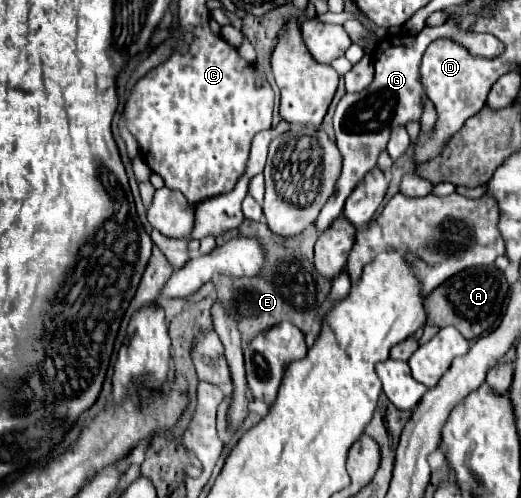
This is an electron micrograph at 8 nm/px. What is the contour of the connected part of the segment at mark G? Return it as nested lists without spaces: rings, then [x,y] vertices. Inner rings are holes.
[[[452,18],[452,20],[448,20],[448,22],[444,22],[442,26],[426,26],[418,36],[410,36],[410,34],[390,34],[390,36],[386,36],[384,40],[380,40],[380,44],[378,44],[378,48],[376,48],[376,52],[374,52],[374,68],[376,68],[376,76],[374,76],[374,82],[366,88],[366,90],[362,90],[362,92],[356,92],[356,94],[346,94],[340,102],[338,102],[338,108],[336,108],[336,114],[334,114],[334,130],[336,130],[336,144],[340,146],[340,152],[342,152],[342,156],[344,156],[344,168],[342,168],[342,176],[340,176],[340,182],[338,182],[338,186],[336,186],[336,194],[326,202],[326,206],[324,206],[324,210],[320,212],[320,216],[318,216],[318,220],[316,220],[316,228],[318,228],[318,234],[322,234],[322,232],[326,232],[330,226],[332,226],[332,222],[336,220],[336,218],[340,218],[340,212],[342,212],[342,208],[344,208],[344,202],[346,202],[346,198],[350,196],[350,192],[354,190],[354,186],[376,166],[376,160],[378,160],[378,156],[380,156],[380,152],[382,150],[386,150],[386,144],[388,144],[388,140],[390,140],[390,130],[392,128],[398,128],[398,126],[406,126],[408,122],[418,122],[420,120],[420,116],[422,116],[422,82],[420,82],[420,62],[422,62],[422,54],[424,54],[424,50],[426,50],[426,46],[430,44],[430,42],[434,42],[436,38],[442,38],[442,36],[446,36],[446,38],[452,38],[452,40],[458,40],[458,42],[462,42],[462,46],[464,46],[464,42],[466,42],[466,36],[472,36],[474,32],[472,30],[462,30],[460,28],[460,24]]]

